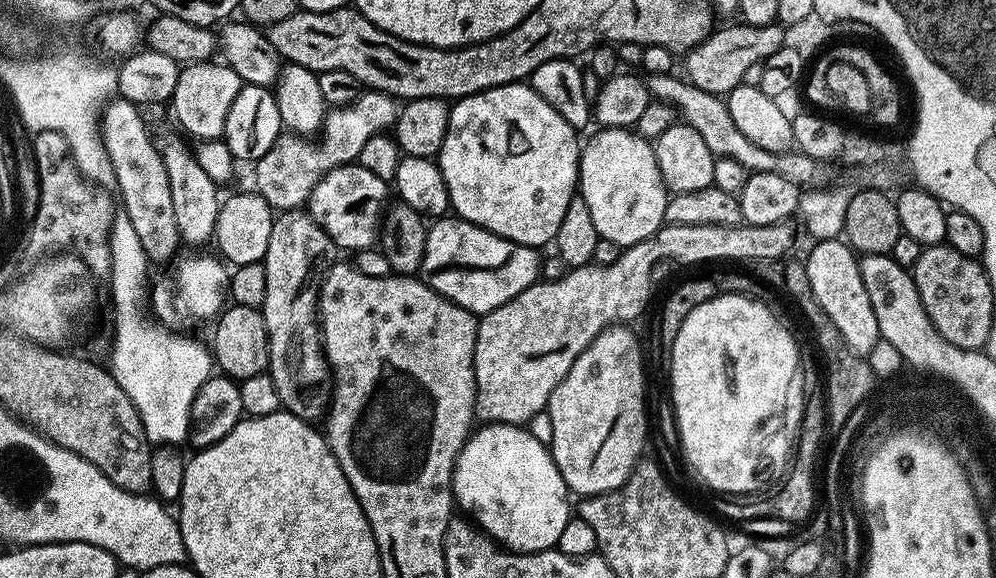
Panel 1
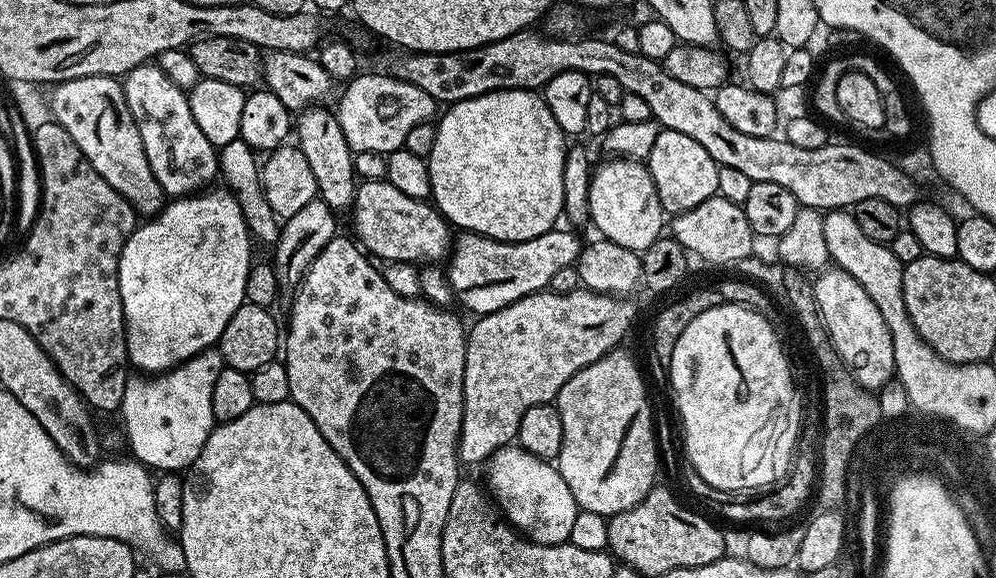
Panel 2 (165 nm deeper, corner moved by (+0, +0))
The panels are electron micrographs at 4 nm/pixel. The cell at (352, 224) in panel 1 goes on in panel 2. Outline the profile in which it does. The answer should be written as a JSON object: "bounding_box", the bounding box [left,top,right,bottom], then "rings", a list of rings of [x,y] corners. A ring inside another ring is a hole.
{"bounding_box":[355,179,450,262],"rings":[[[385,179],[378,182],[366,180],[357,187],[355,212],[355,237],[373,257],[381,256],[381,261],[420,262],[420,259],[443,261],[449,251],[450,228],[439,211],[431,203],[406,198],[402,190],[394,190],[394,186],[390,186]]]}

